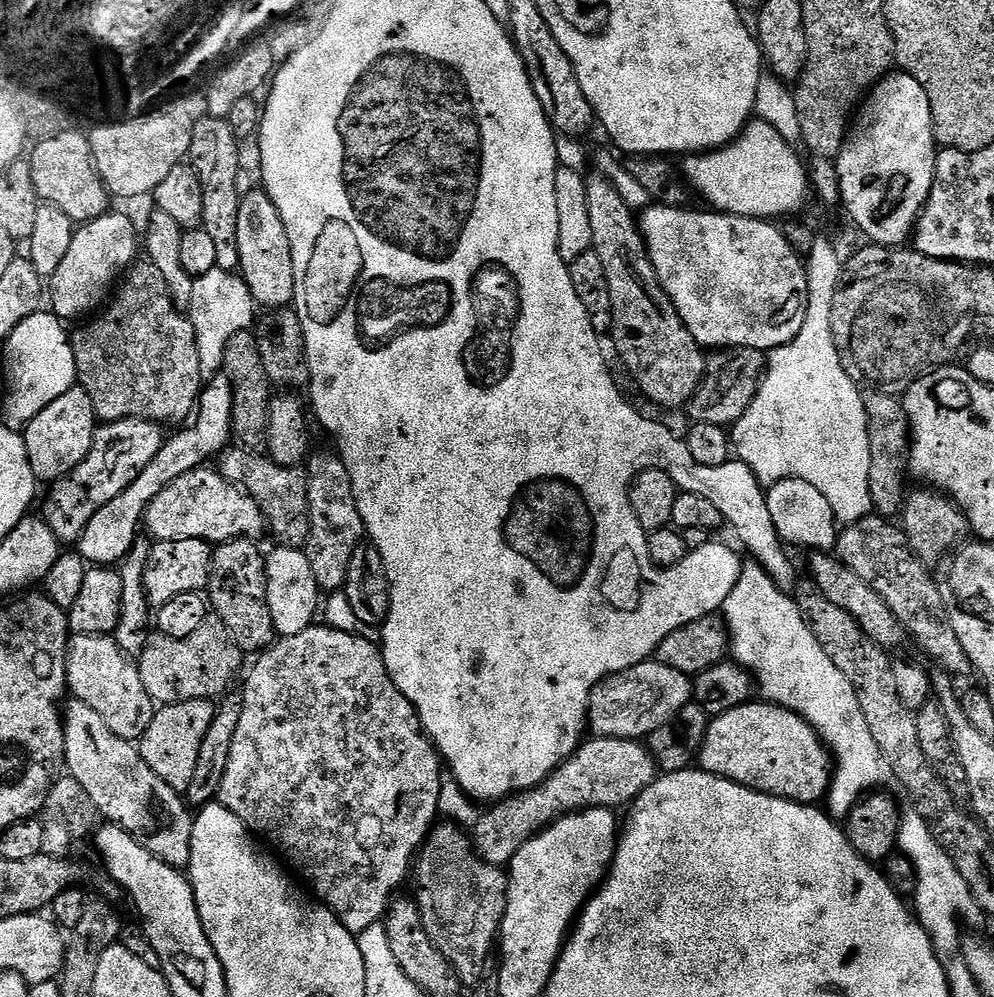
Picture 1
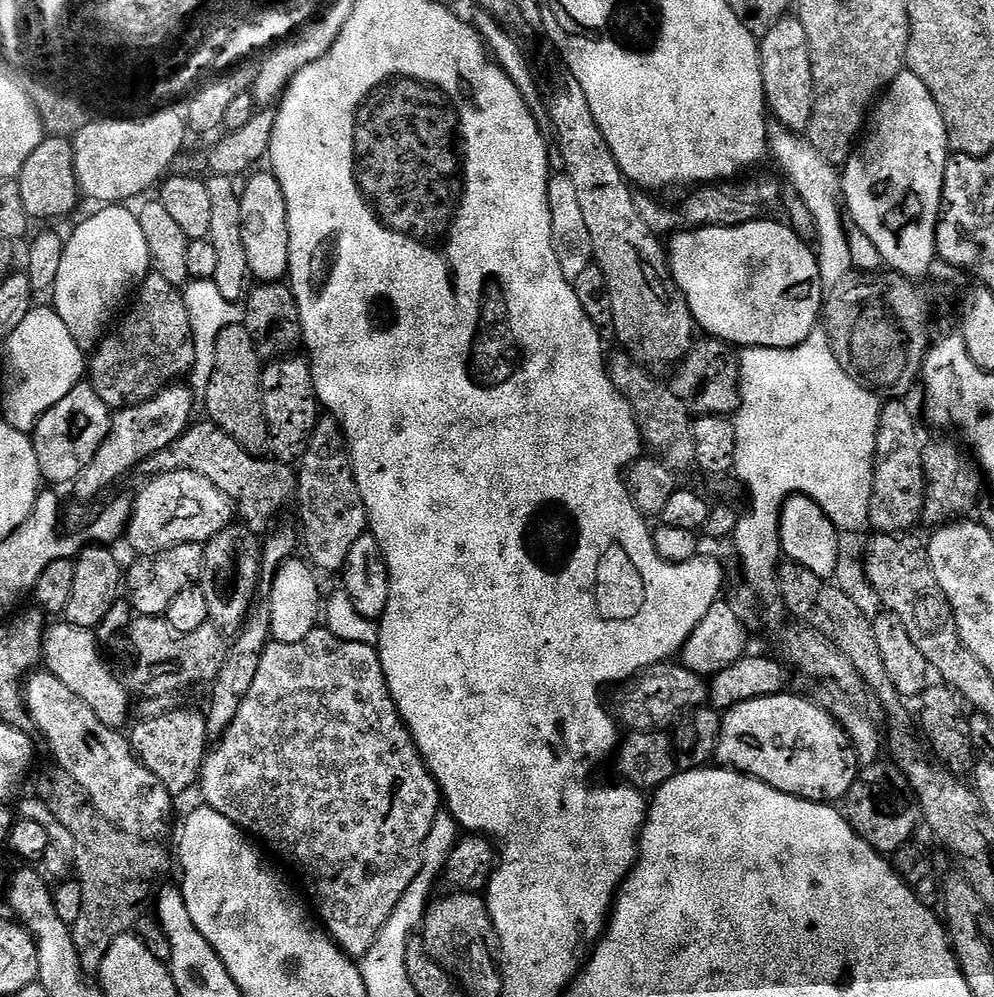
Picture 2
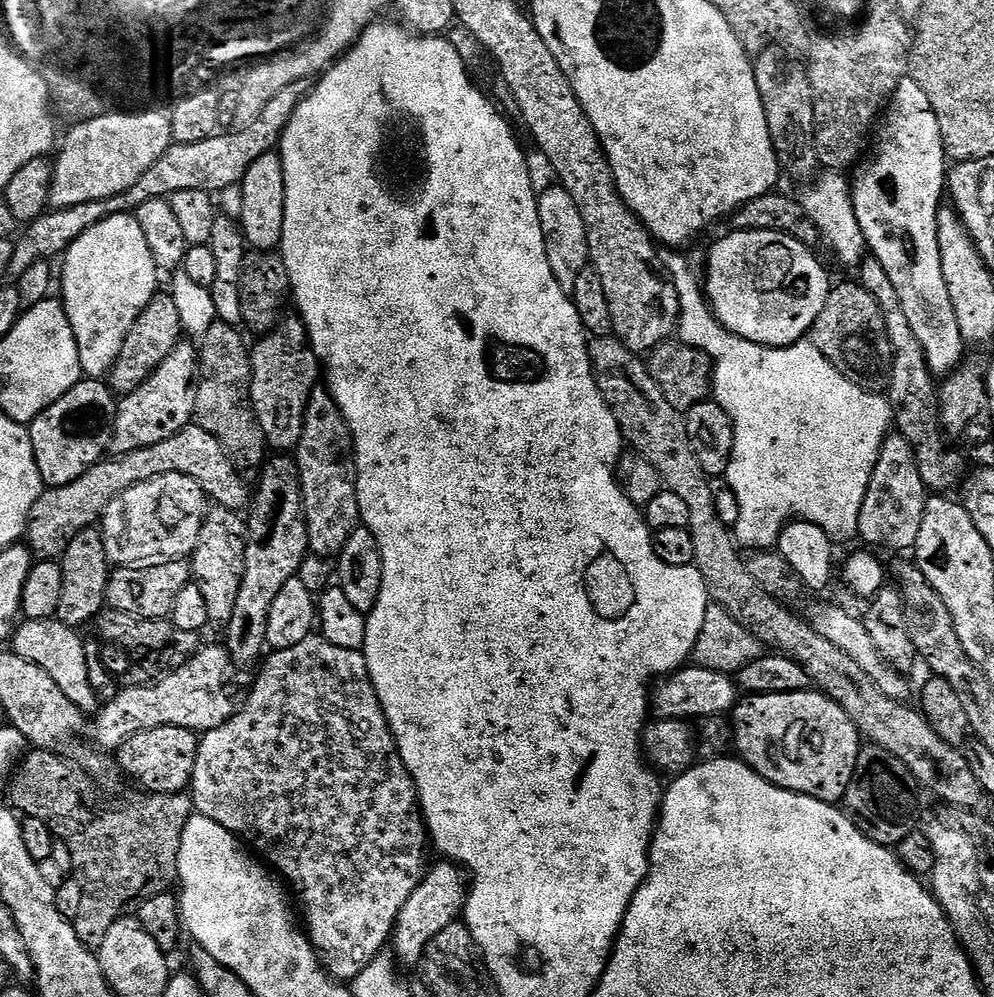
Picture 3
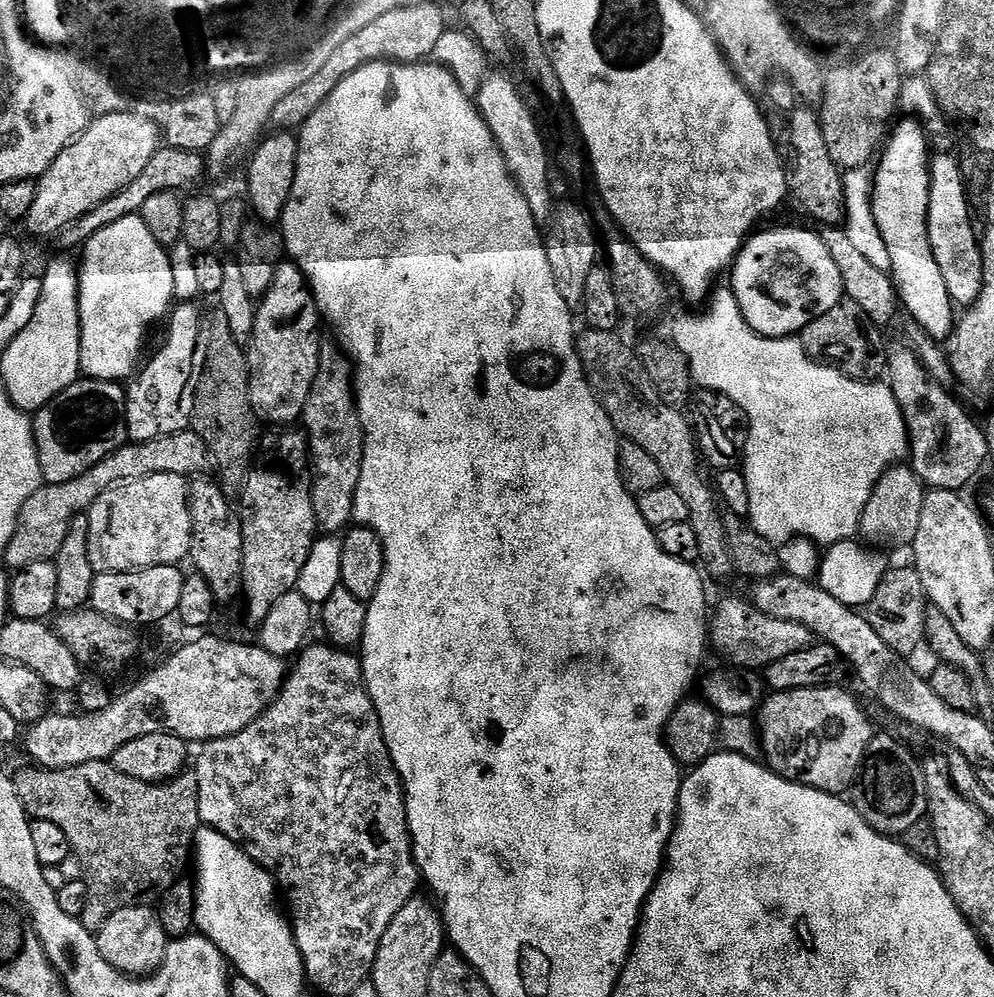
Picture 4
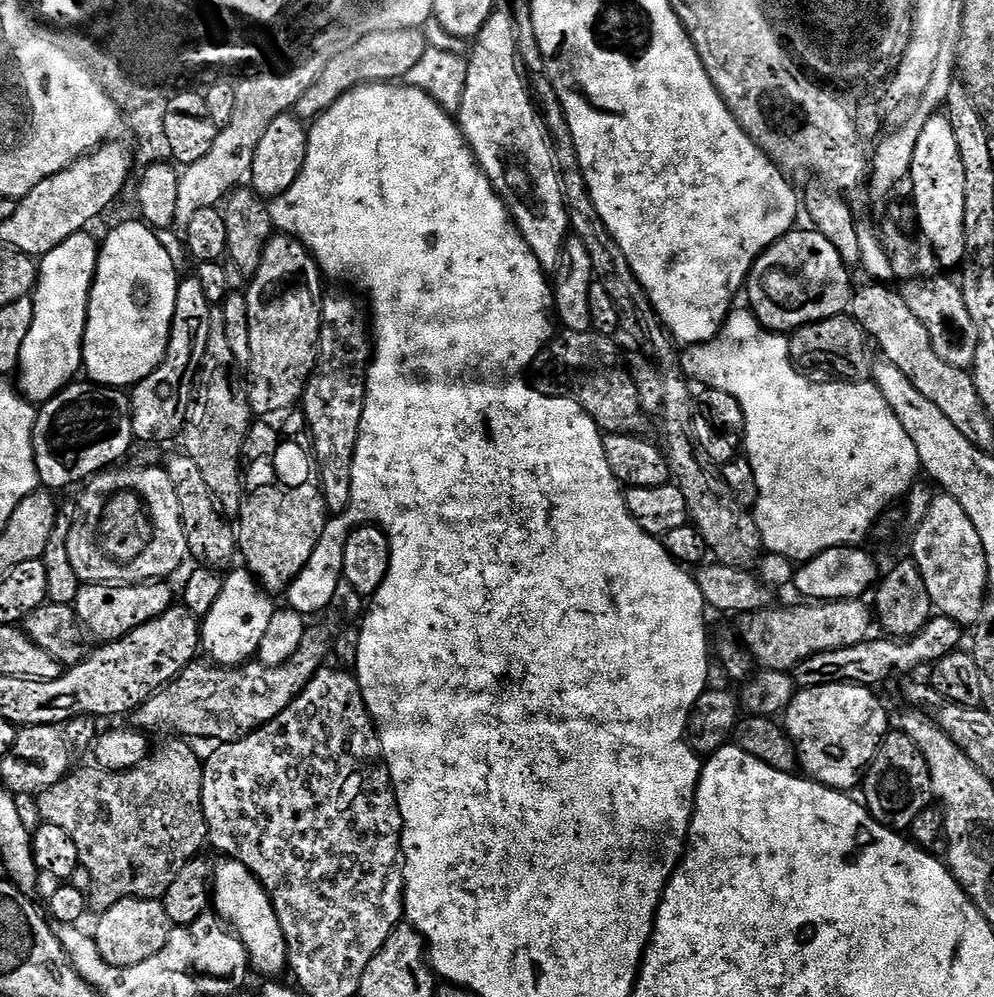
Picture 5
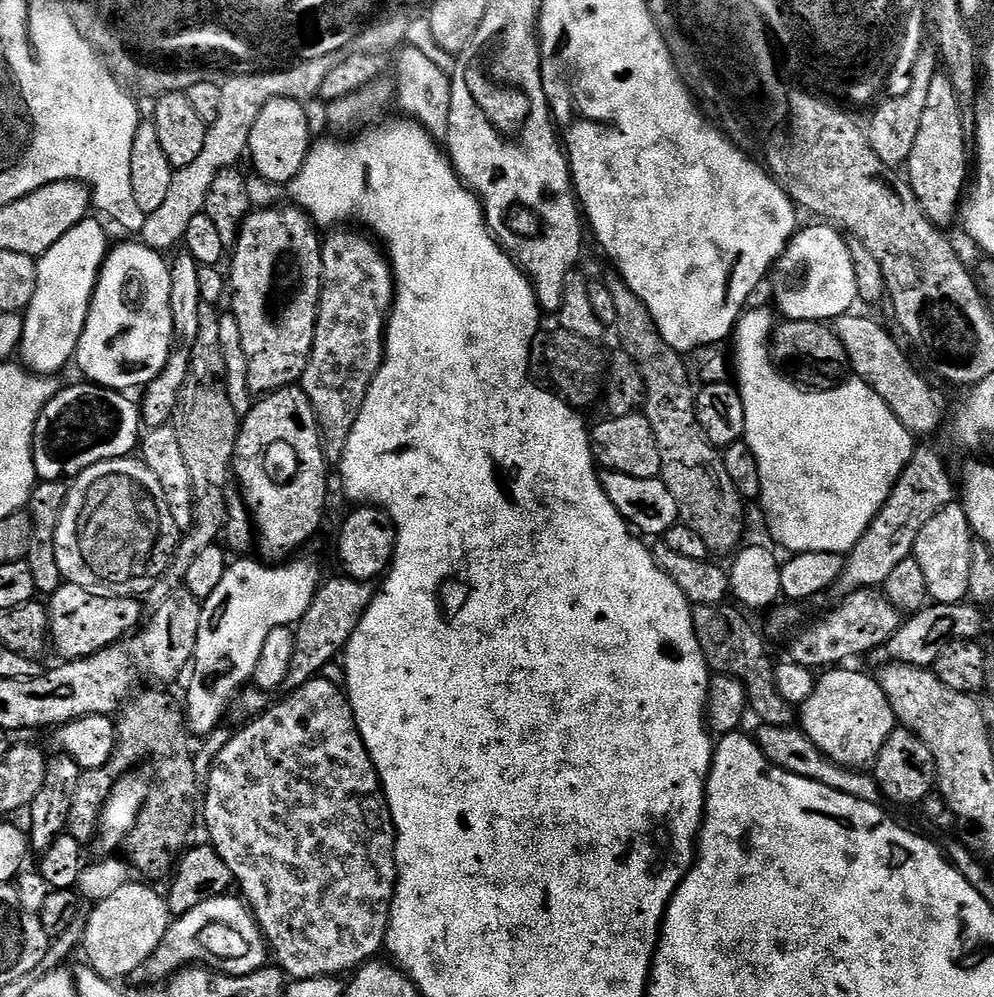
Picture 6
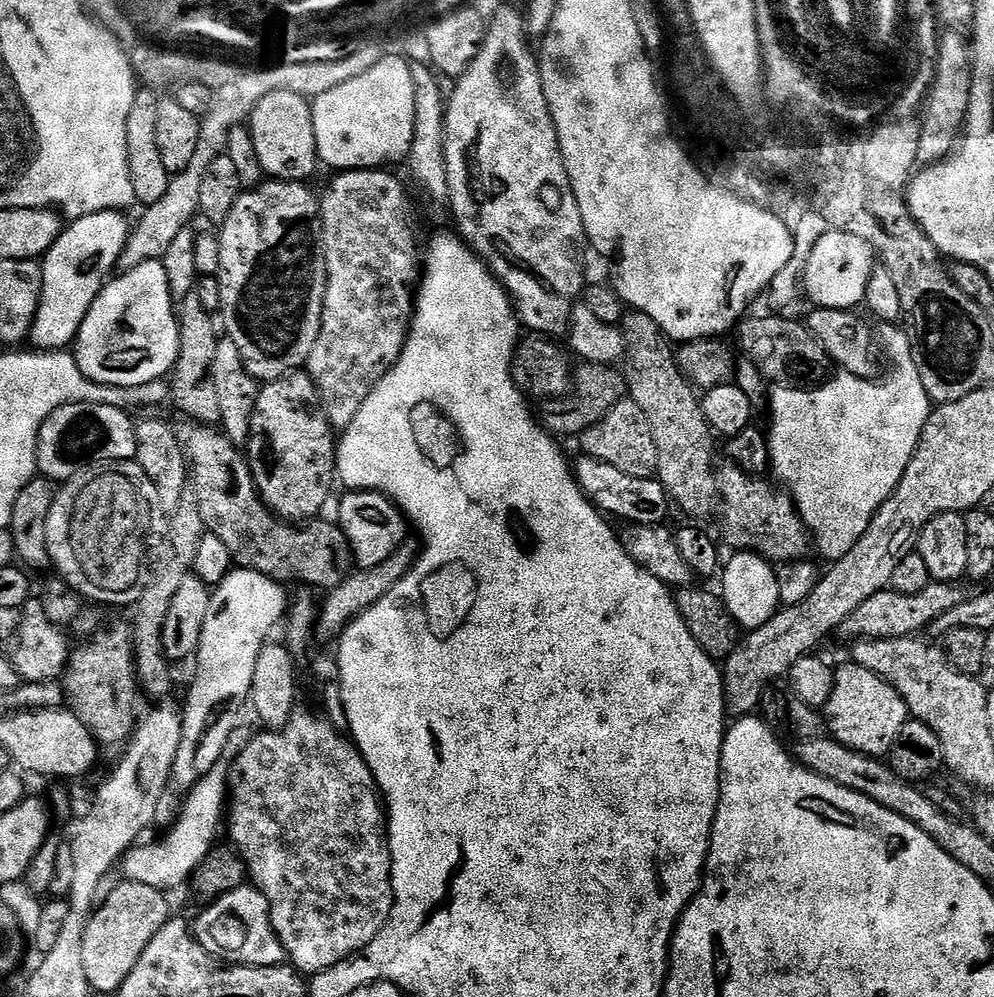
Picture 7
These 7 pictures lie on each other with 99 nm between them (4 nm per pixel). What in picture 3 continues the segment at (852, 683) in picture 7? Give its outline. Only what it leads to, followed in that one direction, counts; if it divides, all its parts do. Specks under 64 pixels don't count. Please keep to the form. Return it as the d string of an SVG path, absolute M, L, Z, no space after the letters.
M819 690L765 696L745 695L731 713L730 736L733 741L736 739L739 759L749 764L763 780L834 805L839 805L844 799L862 747L861 734L854 726L850 714L846 714L838 702Z

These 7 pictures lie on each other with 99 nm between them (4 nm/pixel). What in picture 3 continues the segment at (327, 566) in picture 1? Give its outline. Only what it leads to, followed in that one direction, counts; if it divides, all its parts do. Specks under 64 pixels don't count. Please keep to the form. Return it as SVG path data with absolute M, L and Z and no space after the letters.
M327 387L312 389L308 409L304 412L304 433L296 443L294 455L296 472L300 475L298 495L304 510L311 555L316 558L335 557L358 527L358 509L352 432Z

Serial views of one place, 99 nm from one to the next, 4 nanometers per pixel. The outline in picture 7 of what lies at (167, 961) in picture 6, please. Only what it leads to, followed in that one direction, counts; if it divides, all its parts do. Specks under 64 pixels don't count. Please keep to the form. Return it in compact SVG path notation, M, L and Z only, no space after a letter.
M245 886L238 890L230 890L230 894L219 896L217 900L211 901L208 908L200 917L194 920L194 931L196 940L211 956L217 960L233 966L246 968L275 968L285 963L286 957L284 947L270 922L270 910L266 898L254 886Z

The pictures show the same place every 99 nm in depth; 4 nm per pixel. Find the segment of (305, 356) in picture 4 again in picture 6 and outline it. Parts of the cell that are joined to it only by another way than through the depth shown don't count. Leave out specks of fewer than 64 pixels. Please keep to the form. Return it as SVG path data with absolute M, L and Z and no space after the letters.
M289 206L289 208L264 208L253 210L249 213L244 226L240 229L232 256L232 276L230 272L230 300L232 306L230 312L236 316L240 333L242 333L242 349L245 350L246 361L249 362L249 374L247 376L248 390L251 395L267 395L278 389L295 385L302 373L306 370L308 359L314 346L314 334L316 333L316 319L318 318L318 306L320 305L320 287L324 281L324 267L322 266L322 236L317 225L313 224L311 216L303 212L301 208Z

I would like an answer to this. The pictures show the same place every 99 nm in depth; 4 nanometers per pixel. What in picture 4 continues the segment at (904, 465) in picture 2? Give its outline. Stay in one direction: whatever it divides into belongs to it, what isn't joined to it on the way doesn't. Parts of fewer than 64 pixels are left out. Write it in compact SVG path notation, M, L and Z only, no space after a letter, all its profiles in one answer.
M896 466L885 472L874 486L866 510L862 510L859 535L865 545L877 550L907 549L916 540L918 521L922 518L922 502L926 488L911 467Z

